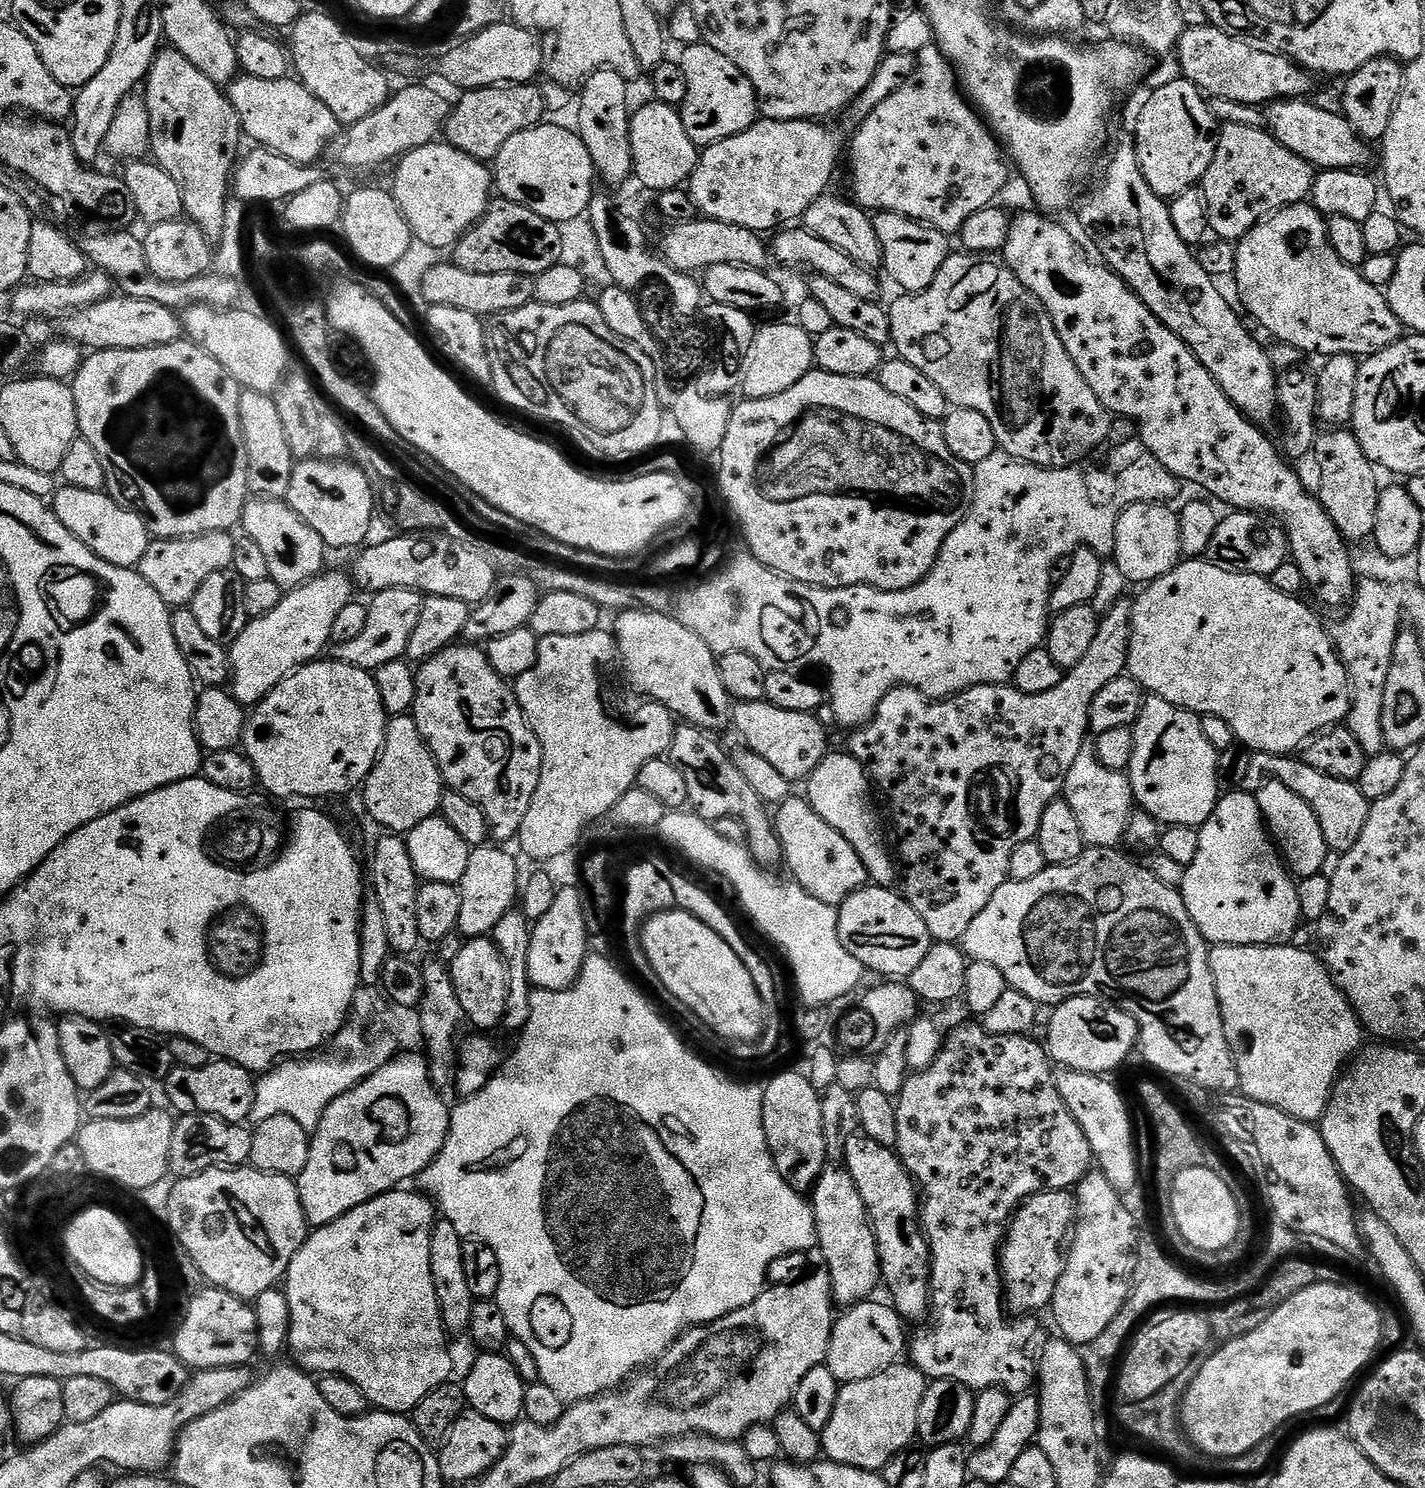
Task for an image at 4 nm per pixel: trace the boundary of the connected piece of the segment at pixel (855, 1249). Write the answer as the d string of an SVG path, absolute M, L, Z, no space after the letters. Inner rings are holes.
M843 1166L825 1167L824 1173L818 1178L818 1182L812 1187L810 1203L814 1210L814 1222L816 1223L816 1243L818 1252L824 1255L823 1263L830 1270L830 1282L832 1283L832 1299L837 1305L851 1306L861 1304L869 1299L872 1292L882 1284L880 1275L880 1255L876 1245L876 1235L872 1229L872 1222L868 1218L868 1207L862 1202L862 1194L858 1194L858 1186L854 1186L854 1178L850 1178L847 1168Z

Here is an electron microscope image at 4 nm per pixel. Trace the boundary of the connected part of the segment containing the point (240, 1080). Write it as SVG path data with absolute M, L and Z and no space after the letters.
M216 1058L201 1068L173 1067L172 1073L163 1080L162 1088L177 1113L186 1116L217 1116L231 1124L244 1124L252 1115L256 1080L253 1073L242 1066Z

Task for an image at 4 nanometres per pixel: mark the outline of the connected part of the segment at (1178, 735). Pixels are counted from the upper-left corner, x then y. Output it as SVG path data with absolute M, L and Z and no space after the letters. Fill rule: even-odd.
M1149 695L1132 728L1132 737L1134 738L1134 758L1130 758L1126 775L1132 783L1133 801L1161 825L1177 824L1199 829L1200 825L1208 821L1216 801L1222 795L1218 782L1218 754L1214 746L1206 742L1206 734L1202 734L1200 717L1162 698Z

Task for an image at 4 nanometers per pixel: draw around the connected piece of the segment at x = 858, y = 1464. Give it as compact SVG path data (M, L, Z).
M897 1362L874 1378L841 1387L834 1414L822 1433L822 1452L833 1464L845 1464L867 1472L880 1472L902 1449L917 1439L918 1406L929 1381L911 1363Z

